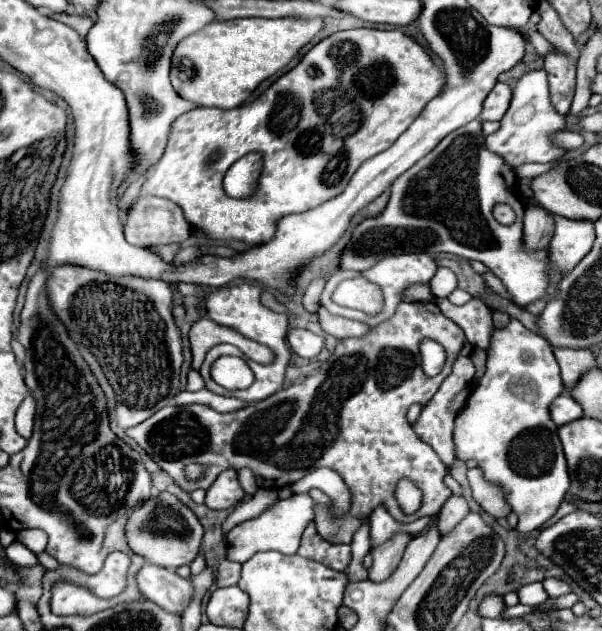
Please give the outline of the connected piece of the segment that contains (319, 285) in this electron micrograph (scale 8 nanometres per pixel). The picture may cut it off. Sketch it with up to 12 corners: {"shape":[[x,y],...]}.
{"shape":[[314,279],[308,285],[304,299],[306,311],[320,309],[318,297],[326,279]]}

